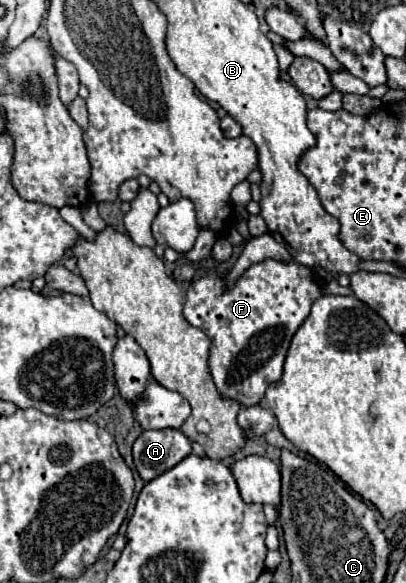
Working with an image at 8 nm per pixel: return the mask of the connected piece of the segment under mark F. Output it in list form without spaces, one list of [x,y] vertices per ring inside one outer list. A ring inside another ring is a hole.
[[[263,260],[259,264],[253,264],[237,278],[233,288],[227,288],[225,276],[219,274],[207,274],[199,280],[193,280],[187,290],[187,302],[183,314],[191,326],[201,328],[211,338],[209,366],[217,390],[223,396],[241,402],[243,406],[259,404],[265,396],[267,386],[275,384],[281,378],[291,338],[297,332],[297,328],[305,322],[311,304],[319,296],[323,296],[323,286],[317,282],[315,272],[309,266],[297,264],[293,260],[289,262]]]

